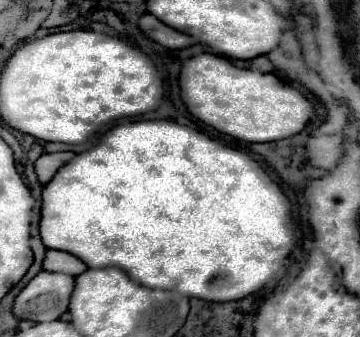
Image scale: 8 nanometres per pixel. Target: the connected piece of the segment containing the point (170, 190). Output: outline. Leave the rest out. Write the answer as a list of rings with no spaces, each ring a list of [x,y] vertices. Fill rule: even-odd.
[[[139,120],[139,122],[125,122],[119,126],[113,126],[107,130],[101,140],[85,150],[75,154],[73,160],[69,160],[59,172],[51,178],[51,184],[43,188],[41,194],[41,222],[39,222],[39,236],[45,244],[45,248],[63,250],[87,264],[87,268],[107,268],[115,266],[127,272],[131,280],[137,284],[143,284],[147,288],[161,288],[161,290],[175,290],[183,296],[195,296],[211,302],[229,302],[229,300],[241,300],[257,290],[261,290],[277,272],[283,268],[285,258],[289,256],[293,248],[293,228],[291,228],[291,216],[289,216],[289,204],[283,196],[281,188],[265,174],[265,170],[251,160],[247,154],[227,148],[209,136],[189,128],[181,126],[171,120]]]

